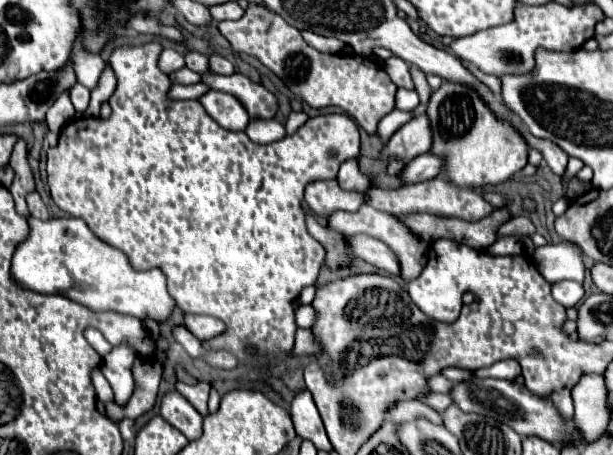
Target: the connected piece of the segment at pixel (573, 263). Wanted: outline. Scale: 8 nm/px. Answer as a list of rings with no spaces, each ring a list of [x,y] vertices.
[[[563,241],[537,247],[533,253],[533,261],[539,273],[551,283],[562,280],[574,280],[579,283],[584,281],[585,263],[579,245]]]

